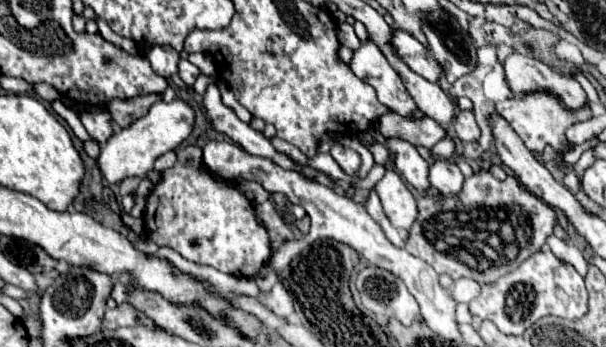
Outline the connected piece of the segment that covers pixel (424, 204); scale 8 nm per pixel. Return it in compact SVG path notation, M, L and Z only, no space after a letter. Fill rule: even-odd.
M480 168L464 180L462 190L452 200L462 206L458 210L446 210L446 198L440 194L426 194L418 200L420 216L410 230L406 250L434 266L438 274L448 274L454 280L474 278L478 282L494 282L538 252L558 224L554 208L528 192L512 174L506 180L498 180ZM478 254L492 266L480 266Z

